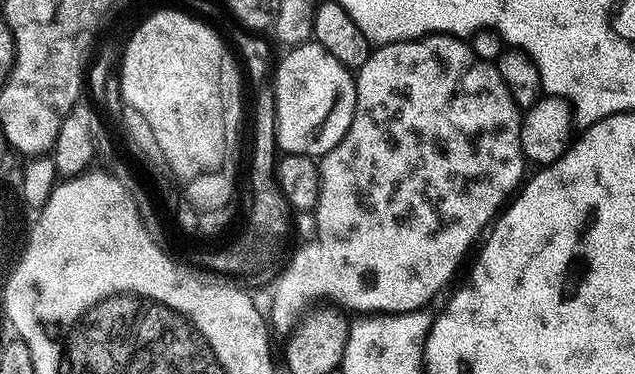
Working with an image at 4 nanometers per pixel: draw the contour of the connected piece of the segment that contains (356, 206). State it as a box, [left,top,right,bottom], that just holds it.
[269,34,525,330]

